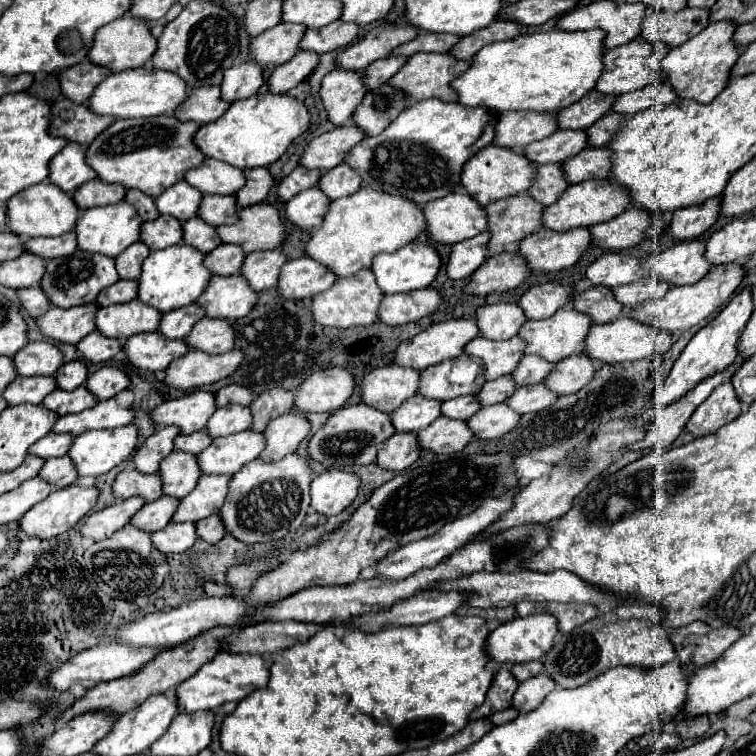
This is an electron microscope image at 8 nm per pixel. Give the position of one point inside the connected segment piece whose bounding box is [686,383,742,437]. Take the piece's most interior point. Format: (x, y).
(723, 405)

